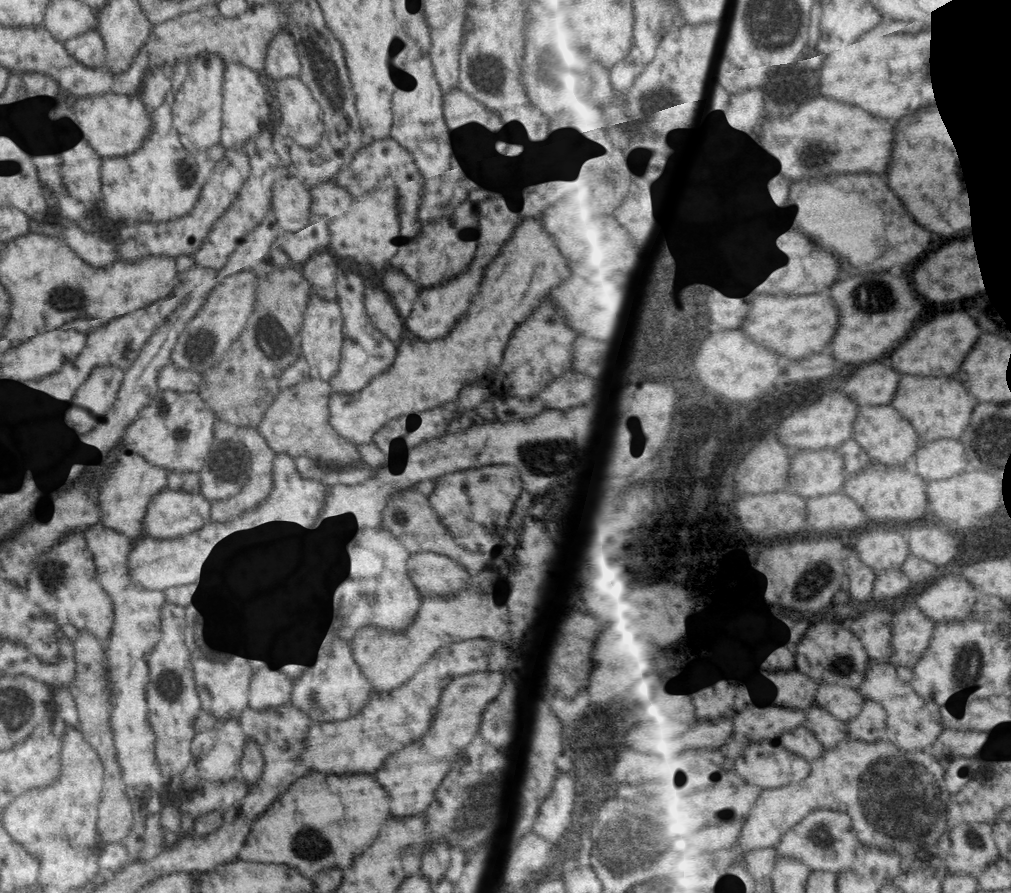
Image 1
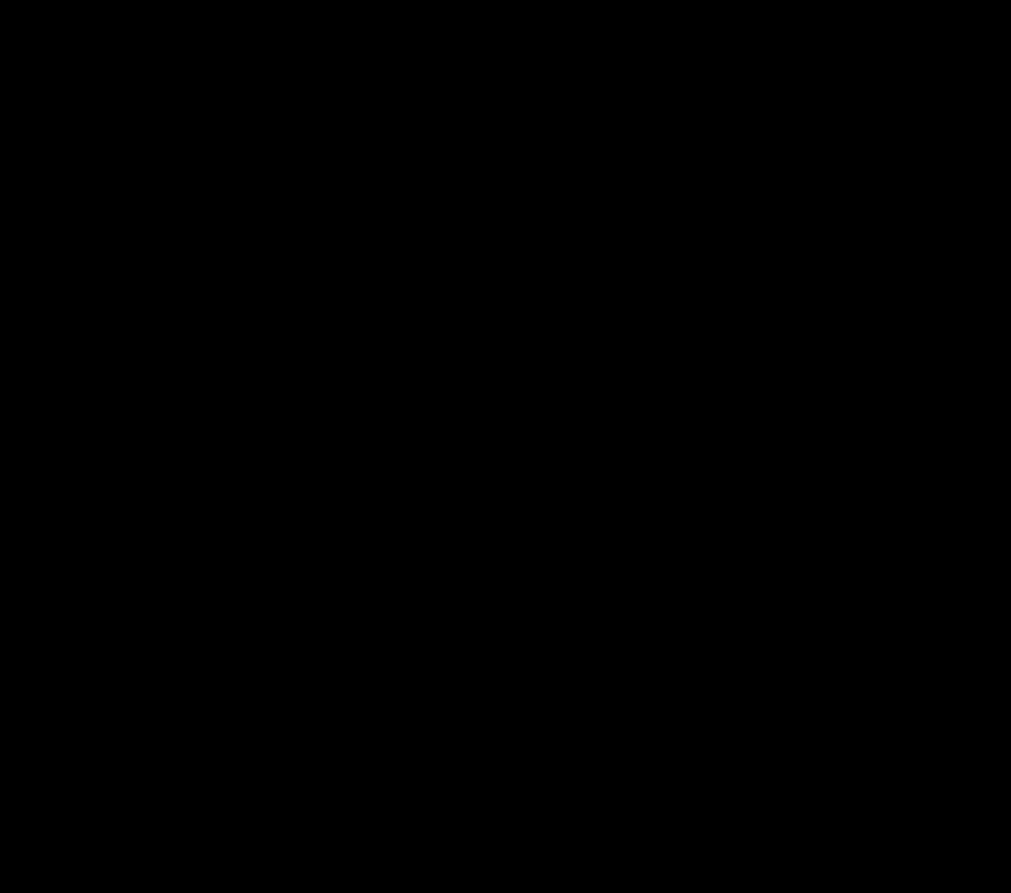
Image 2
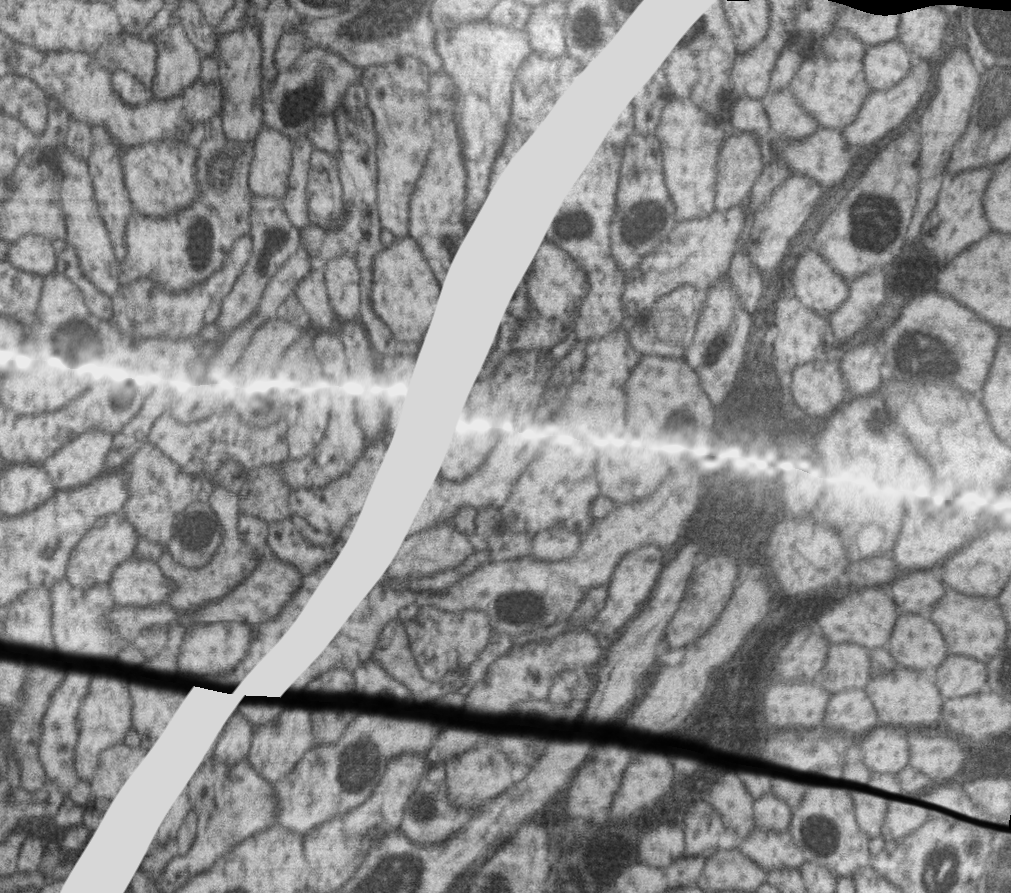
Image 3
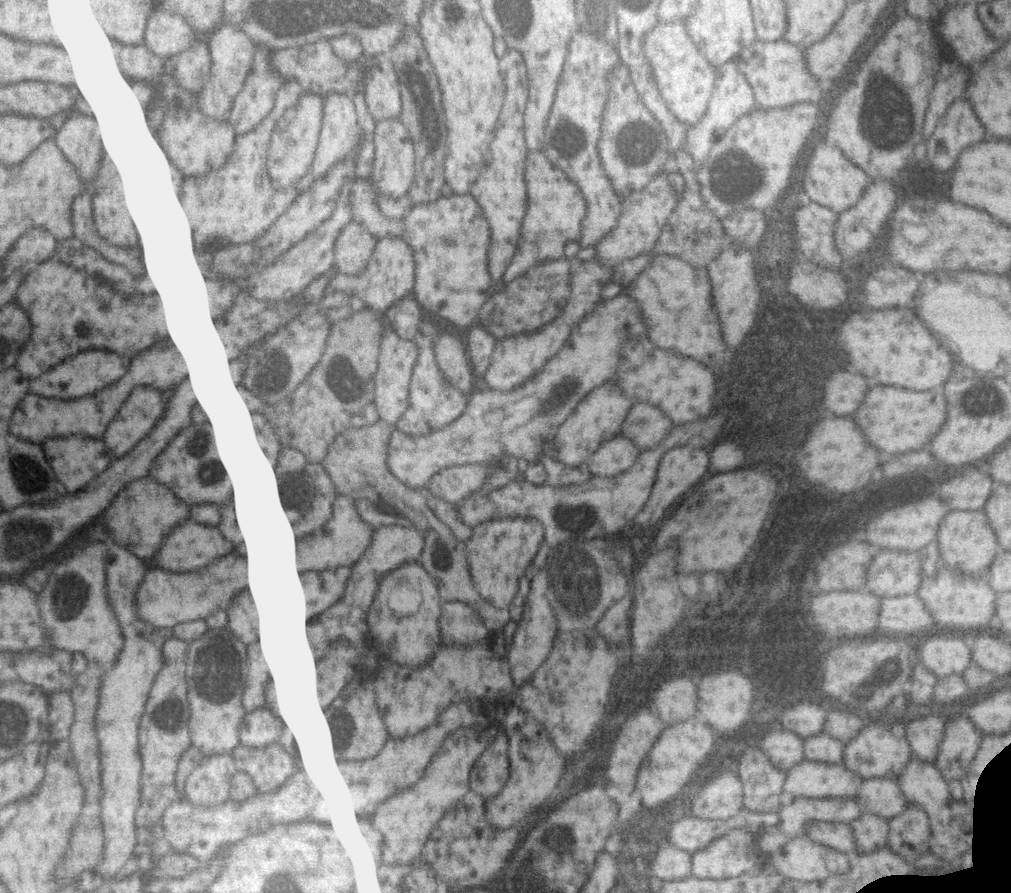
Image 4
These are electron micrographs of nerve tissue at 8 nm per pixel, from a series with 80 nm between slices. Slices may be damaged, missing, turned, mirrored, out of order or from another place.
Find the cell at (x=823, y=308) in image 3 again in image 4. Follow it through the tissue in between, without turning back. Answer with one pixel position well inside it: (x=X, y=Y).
(x=832, y=181)

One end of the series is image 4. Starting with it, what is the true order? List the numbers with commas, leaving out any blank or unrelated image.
4, 1, 3

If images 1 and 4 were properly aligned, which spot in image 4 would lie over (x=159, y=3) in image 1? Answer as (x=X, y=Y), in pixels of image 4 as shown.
(x=274, y=31)

